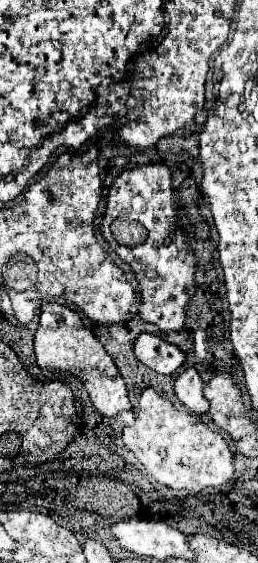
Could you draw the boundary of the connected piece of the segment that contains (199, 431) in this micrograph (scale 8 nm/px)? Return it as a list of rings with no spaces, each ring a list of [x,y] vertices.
[[[144,389],[138,397],[136,423],[132,427],[124,427],[122,443],[138,457],[158,483],[170,489],[202,491],[206,487],[226,485],[234,475],[232,453],[222,435],[212,431],[196,415],[176,409],[154,389]]]

